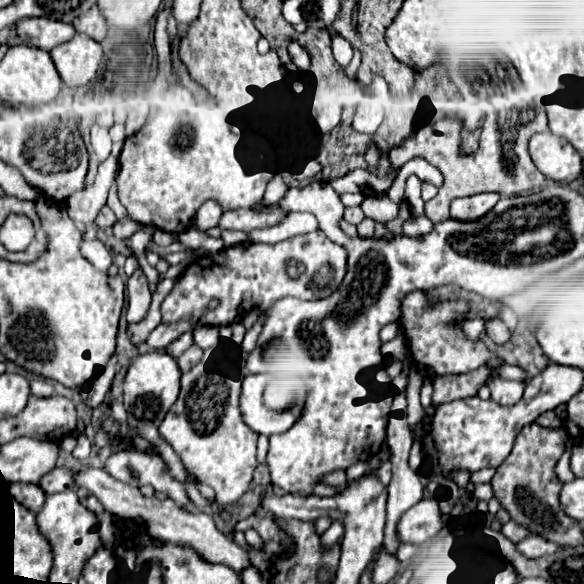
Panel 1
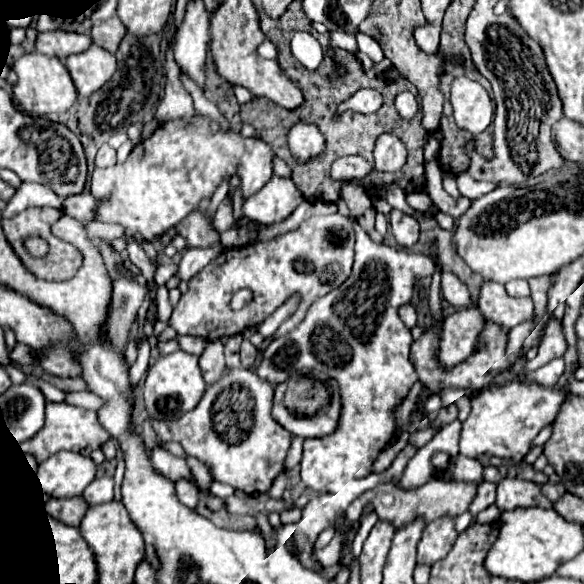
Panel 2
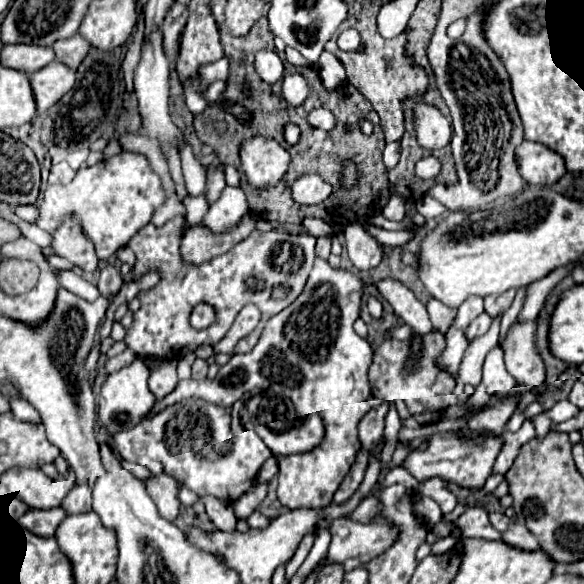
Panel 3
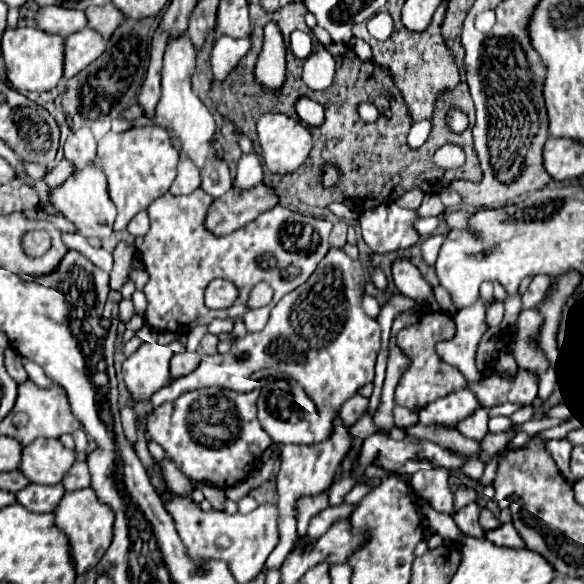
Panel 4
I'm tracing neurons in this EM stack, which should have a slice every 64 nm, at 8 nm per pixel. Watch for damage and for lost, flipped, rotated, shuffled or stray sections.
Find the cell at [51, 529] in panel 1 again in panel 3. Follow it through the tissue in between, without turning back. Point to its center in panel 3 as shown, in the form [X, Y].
[93, 550]

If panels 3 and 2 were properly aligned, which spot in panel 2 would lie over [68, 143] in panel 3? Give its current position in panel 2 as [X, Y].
[111, 127]

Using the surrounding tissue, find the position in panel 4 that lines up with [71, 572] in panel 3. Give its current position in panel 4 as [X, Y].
[63, 549]

